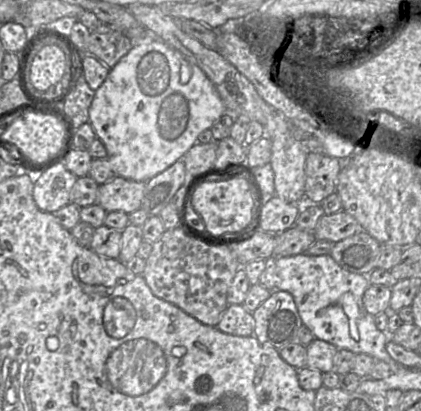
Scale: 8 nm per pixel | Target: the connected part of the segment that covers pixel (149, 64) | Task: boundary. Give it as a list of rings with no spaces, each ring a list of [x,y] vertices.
[[[144,37],[135,41],[131,50],[109,70],[107,78],[95,91],[89,108],[89,123],[107,149],[107,159],[115,176],[147,182],[182,160],[197,143],[200,133],[211,129],[224,113],[226,107],[222,99],[199,66],[160,39]]]

